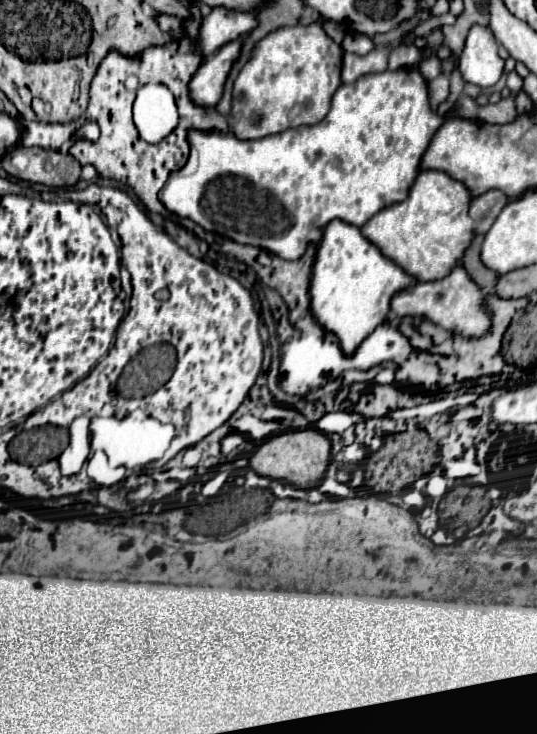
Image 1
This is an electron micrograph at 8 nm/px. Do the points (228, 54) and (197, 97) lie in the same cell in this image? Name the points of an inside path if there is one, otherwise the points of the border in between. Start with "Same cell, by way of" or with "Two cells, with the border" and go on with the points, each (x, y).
Same cell, by way of (209, 67)

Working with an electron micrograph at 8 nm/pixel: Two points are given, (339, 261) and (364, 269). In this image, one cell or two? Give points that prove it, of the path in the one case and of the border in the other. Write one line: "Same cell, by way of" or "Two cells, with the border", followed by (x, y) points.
Same cell, by way of (352, 263)

